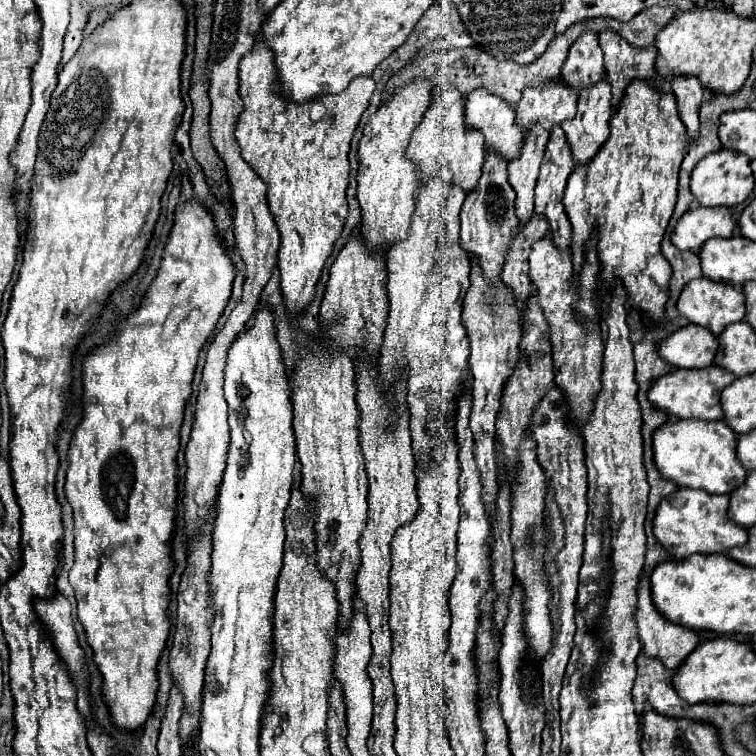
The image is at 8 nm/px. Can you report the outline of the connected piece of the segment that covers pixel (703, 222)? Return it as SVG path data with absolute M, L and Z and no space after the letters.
M699 206L683 214L683 218L675 226L671 242L679 250L695 252L713 236L721 238L733 236L735 226L737 222L727 206L717 206L717 208Z

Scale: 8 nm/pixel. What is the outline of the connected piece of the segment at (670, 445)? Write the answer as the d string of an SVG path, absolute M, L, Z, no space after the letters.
M725 420L665 422L653 434L653 454L659 472L679 486L701 488L711 494L729 494L747 478L747 470L737 458L737 436L727 428Z

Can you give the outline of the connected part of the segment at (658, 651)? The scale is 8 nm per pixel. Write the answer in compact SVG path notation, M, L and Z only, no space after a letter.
M641 576L641 582L639 582L637 626L639 626L639 638L641 638L641 644L643 644L645 654L657 656L666 668L673 671L683 664L683 660L685 660L685 658L697 648L697 644L701 642L699 632L669 622L669 620L657 610L657 606L655 606L653 600L651 600L651 586L649 586L649 578L647 578L647 576Z

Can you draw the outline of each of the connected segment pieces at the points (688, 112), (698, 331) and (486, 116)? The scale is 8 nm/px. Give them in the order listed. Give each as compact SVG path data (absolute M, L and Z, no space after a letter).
M675 78L671 82L671 90L677 100L679 118L683 120L687 128L689 142L695 142L699 138L699 108L701 108L701 98L703 98L699 80L697 78Z
M687 324L661 342L659 354L677 368L707 368L719 350L717 336L697 324Z
M477 88L469 94L465 104L465 122L467 128L479 130L485 136L485 150L499 154L507 164L519 158L523 148L523 134L519 134L519 126L515 126L515 108L507 106L507 102L499 102L499 98L487 94L483 88Z

